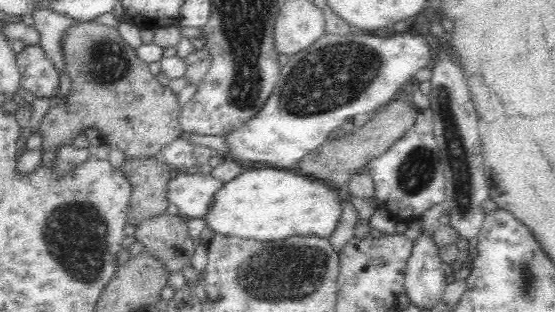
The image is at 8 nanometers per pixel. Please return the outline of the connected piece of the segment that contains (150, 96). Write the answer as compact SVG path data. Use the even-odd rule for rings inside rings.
M81 21L81 24L67 28L60 43L64 54L64 71L72 85L71 90L60 98L57 105L48 108L40 122L41 154L52 150L57 144L72 144L85 128L93 127L98 128L107 138L107 145L111 150L123 152L127 160L157 156L159 150L179 137L181 127L178 118L181 108L177 103L177 95L169 89L167 83L162 84L151 75L149 65L137 57L135 48L121 39L116 28L97 22Z

